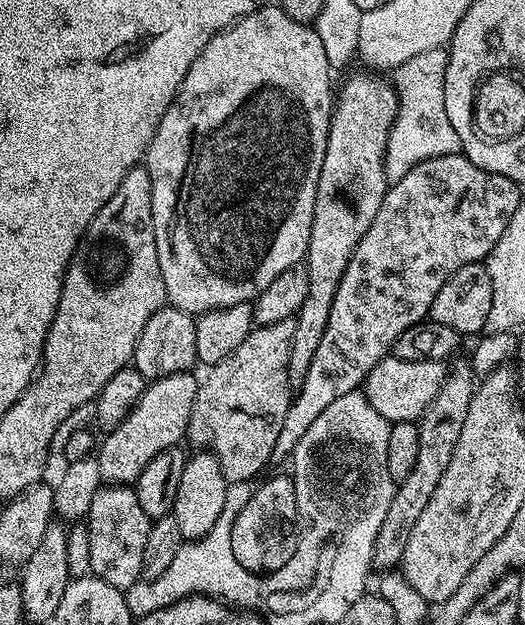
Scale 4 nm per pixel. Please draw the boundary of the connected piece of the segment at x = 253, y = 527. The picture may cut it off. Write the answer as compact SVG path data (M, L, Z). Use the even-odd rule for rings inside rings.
M285 475L269 479L249 500L240 504L231 529L231 553L243 569L268 573L283 569L297 551L299 512L295 497L295 482Z

